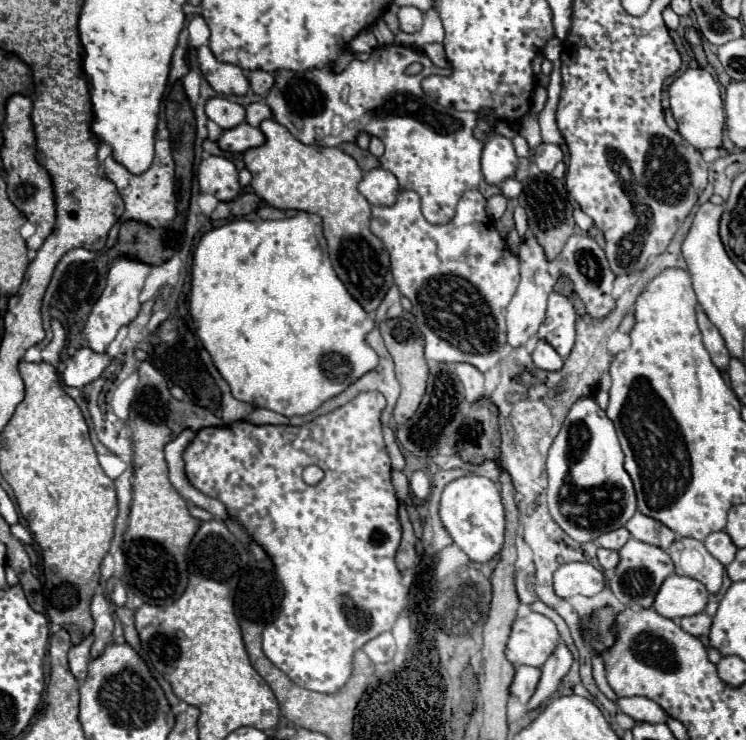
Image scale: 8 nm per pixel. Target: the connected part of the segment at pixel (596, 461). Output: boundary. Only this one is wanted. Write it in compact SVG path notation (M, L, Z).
M582 398L574 404L564 420L562 430L554 438L548 452L548 508L558 526L576 542L594 542L600 534L624 526L636 512L636 496L632 480L624 470L624 454L614 432L614 424L594 398Z

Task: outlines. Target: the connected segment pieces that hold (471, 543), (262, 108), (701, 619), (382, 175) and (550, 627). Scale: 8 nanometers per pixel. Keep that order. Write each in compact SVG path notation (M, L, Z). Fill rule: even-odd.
M468 474L452 480L440 500L440 518L444 528L450 532L454 544L468 554L474 562L488 562L500 550L504 542L504 506L498 492L498 486L478 474Z
M256 102L256 104L250 104L246 108L246 122L250 126L260 126L260 122L266 120L266 118L272 118L272 110L270 110L268 104Z
M702 612L702 614L696 614L696 616L688 616L688 618L680 618L680 626L692 634L692 636L708 636L710 634L710 628L712 628L712 618Z
M376 168L376 170L366 172L362 182L358 184L358 190L362 192L362 196L370 204L384 204L384 206L394 204L394 200L400 194L400 186L398 186L396 176L384 168Z
M530 612L526 618L518 618L512 626L510 642L506 648L506 658L514 664L526 664L542 668L548 656L560 642L556 624L536 612Z

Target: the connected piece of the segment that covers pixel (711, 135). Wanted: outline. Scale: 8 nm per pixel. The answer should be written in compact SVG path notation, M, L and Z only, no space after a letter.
M688 68L682 76L678 76L670 86L670 110L674 120L678 122L678 132L684 140L688 140L698 150L722 146L724 136L724 104L720 96L720 88L712 74L704 68Z

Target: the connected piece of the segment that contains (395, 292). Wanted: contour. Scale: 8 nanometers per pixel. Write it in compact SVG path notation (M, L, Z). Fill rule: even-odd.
M392 286L392 288L388 290L388 294L384 296L382 304L380 304L378 310L376 310L376 322L382 322L382 320L388 320L388 318L400 316L400 314L402 314L400 298L402 298L400 290L398 290L396 286Z

